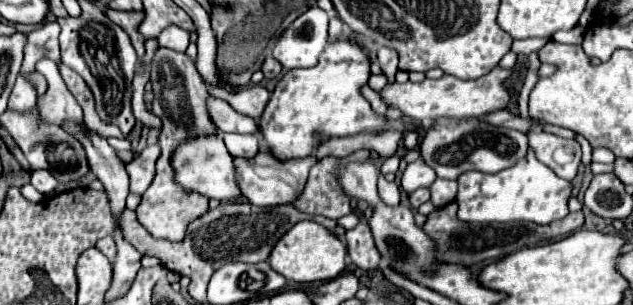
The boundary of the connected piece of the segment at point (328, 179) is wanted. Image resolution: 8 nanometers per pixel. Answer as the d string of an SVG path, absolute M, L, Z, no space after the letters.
M326 156L312 166L304 194L294 204L296 208L300 208L300 212L322 214L334 220L352 212L350 200L344 200L344 192L340 192L340 186L336 184L336 164L340 164L340 160Z

